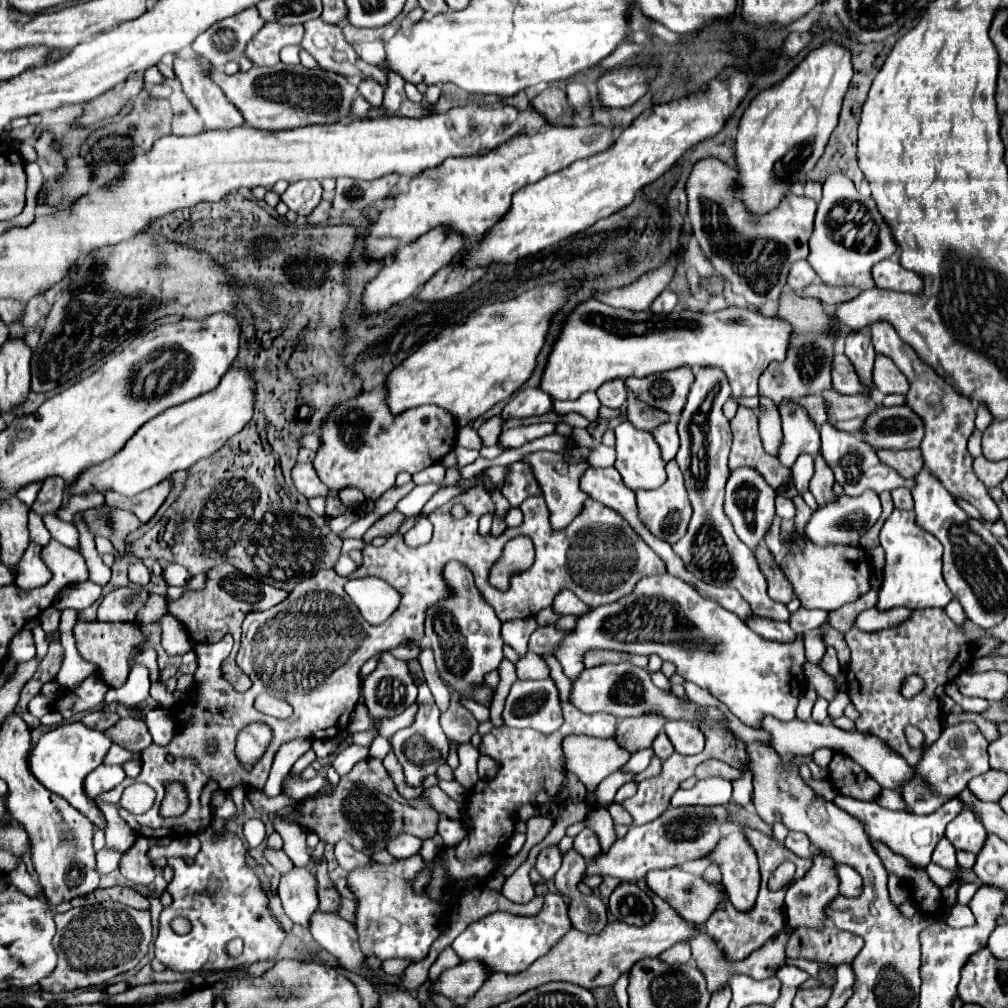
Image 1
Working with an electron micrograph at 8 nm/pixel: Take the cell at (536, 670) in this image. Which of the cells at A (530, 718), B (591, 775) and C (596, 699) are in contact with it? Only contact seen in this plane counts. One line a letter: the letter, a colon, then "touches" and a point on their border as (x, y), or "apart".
A: touches (533, 679)
B: apart
C: apart

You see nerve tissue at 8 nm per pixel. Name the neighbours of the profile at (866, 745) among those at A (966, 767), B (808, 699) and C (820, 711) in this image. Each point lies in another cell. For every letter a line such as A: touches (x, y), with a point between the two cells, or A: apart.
A: touches (908, 780)
B: touches (802, 720)
C: touches (820, 723)

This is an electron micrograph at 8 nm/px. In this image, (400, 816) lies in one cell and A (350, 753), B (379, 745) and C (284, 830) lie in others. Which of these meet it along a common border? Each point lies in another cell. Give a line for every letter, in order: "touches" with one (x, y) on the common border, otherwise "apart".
A: touches (354, 765)
B: touches (375, 757)
C: touches (296, 823)

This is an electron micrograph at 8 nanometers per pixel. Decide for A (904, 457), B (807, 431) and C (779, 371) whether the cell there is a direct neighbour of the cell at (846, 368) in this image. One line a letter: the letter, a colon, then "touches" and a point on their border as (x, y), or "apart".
A: apart
B: apart
C: touches (830, 369)

